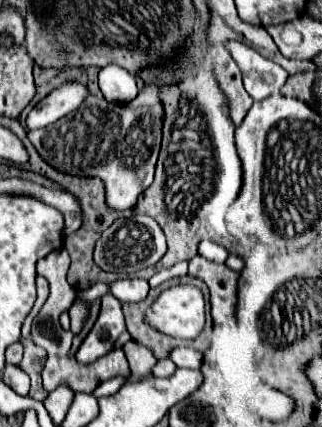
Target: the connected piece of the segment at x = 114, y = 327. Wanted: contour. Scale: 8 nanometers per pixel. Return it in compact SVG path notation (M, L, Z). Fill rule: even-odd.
M113 295L101 297L101 311L91 331L83 339L81 347L75 353L77 363L93 363L95 359L107 355L111 349L122 348L131 336L125 327L121 303Z

